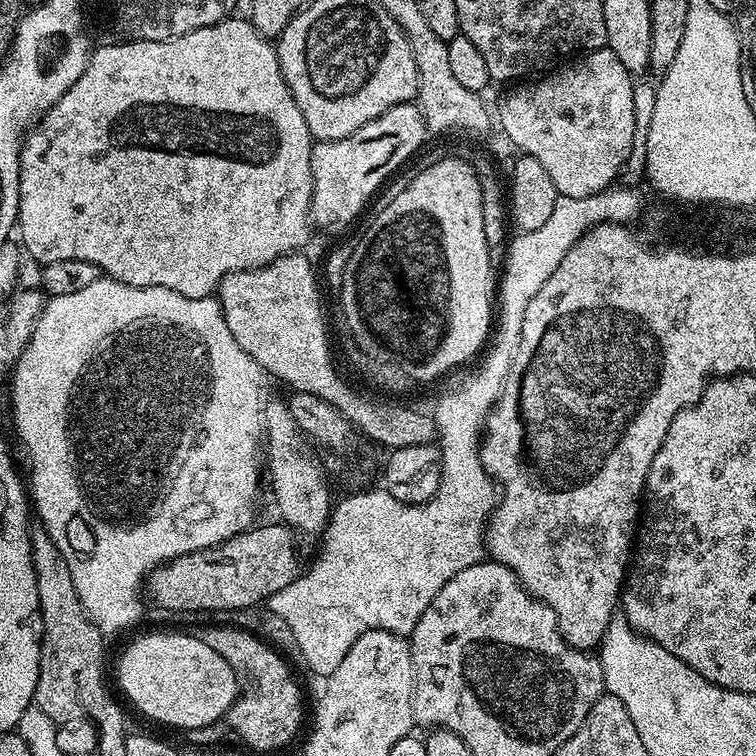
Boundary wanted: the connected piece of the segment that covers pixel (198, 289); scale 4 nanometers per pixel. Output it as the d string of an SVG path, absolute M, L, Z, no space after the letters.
M229 18L229 19L226 19L226 20L223 20L223 21L222 21L222 22L218 22L218 23L217 23L217 24L215 24L215 25L214 25L214 26L206 26L206 27L205 27L205 28L203 28L203 29L202 29L202 30L194 30L194 31L193 31L193 32L191 32L191 33L190 33L190 34L182 34L182 35L181 35L181 36L179 36L179 37L178 37L178 38L170 38L170 39L169 39L169 40L163 40L163 41L162 41L162 42L146 42L146 41L145 41L145 40L128 40L128 41L127 41L127 42L120 42L120 43L124 43L124 44L104 44L104 45L102 45L102 46L101 46L101 48L100 48L100 49L98 49L98 50L97 50L97 52L96 52L96 49L95 49L95 51L93 51L93 52L92 52L92 53L91 53L91 55L89 55L89 58L88 58L88 65L87 65L87 66L86 66L86 70L85 70L85 71L84 71L84 73L83 73L83 74L82 74L82 78L78 78L78 82L74 82L74 86L70 86L70 90L66 90L66 91L65 91L65 92L64 92L64 93L63 93L63 94L62 94L62 98L58 98L58 102L54 102L54 103L53 103L53 104L52 104L52 106L51 106L51 108L49 108L49 109L48 109L48 111L47 111L47 112L45 112L45 113L44 113L44 115L43 115L43 116L41 116L41 117L40 117L40 119L39 119L39 121L38 121L38 123L37 123L37 124L36 124L36 125L35 125L35 127L33 127L33 128L32 128L32 129L31 129L31 131L29 131L29 132L28 132L28 133L27 133L27 136L26 136L26 139L25 139L25 140L24 140L24 141L23 141L23 144L22 144L22 149L21 149L21 151L20 151L20 214L19 214L19 217L18 217L18 236L19 236L19 232L20 232L20 237L18 237L18 240L19 240L19 243L20 243L20 244L21 244L21 245L22 245L22 248L23 248L23 251L24 251L24 252L25 252L25 253L27 253L27 255L28 255L28 252L29 252L29 254L30 254L30 255L32 255L32 256L33 256L33 258L34 258L34 259L36 259L36 260L37 260L37 262L38 262L38 263L37 263L37 265L40 265L40 266L43 266L43 265L45 265L45 264L49 264L49 263L50 263L50 262L62 262L62 261L63 261L63 260L65 260L65 259L66 259L66 258L78 258L78 262L94 262L94 266L98 266L98 267L99 267L99 268L100 268L100 271L101 271L101 273L103 273L103 275L104 275L104 276L105 276L105 277L107 277L107 279L109 279L109 280L117 280L117 281L118 281L118 282L122 282L122 283L123 283L123 284L125 284L125 285L126 285L126 286L162 286L162 287L163 287L163 288L165 288L165 289L166 289L166 290L174 290L174 291L175 291L175 292L177 292L177 293L178 293L178 294L182 294L182 295L183 295L183 296L185 296L185 297L186 297L186 298L206 298L206 297L207 297L207 296L212 296L212 295L213 295L213 293L215 293L215 292L216 292L216 291L217 291L217 289L219 289L219 286L220 286L220 283L221 283L221 282L222 282L222 278L223 278L223 277L224 277L224 276L225 276L225 275L226 275L226 274L230 274L230 273L231 273L231 272L241 272L241 271L242 271L242 270L246 270L246 269L247 269L247 268L265 268L265 266L267 266L267 265L268 265L268 264L269 264L269 263L270 263L270 262L272 262L272 261L274 261L274 260L276 260L276 259L277 259L277 257L279 257L279 256L286 256L286 255L289 255L289 254L292 254L292 253L295 253L295 252L296 252L296 251L297 251L297 250L300 250L300 249L303 249L303 248L300 248L300 247L302 247L302 246L303 246L303 244L304 244L304 243L306 243L306 242L307 242L307 240L308 240L308 235L310 235L310 234L311 234L311 232L314 232L314 225L313 225L313 223L312 223L312 221L311 221L311 219L310 219L310 217L311 217L311 214L312 214L312 171L311 171L311 170L310 170L310 154L311 154L311 153L312 153L312 145L313 145L313 143L314 143L314 141L313 141L313 138L312 138L312 135L311 135L311 134L310 134L310 130L309 130L309 129L308 129L308 127L307 127L307 126L306 126L306 118L302 118L302 110L298 110L298 106L297 106L297 105L296 105L296 103L295 103L295 102L294 102L294 98L293 98L293 97L292 97L292 95L291 95L291 94L290 94L290 90L289 90L289 89L288 89L288 87L287 87L287 86L286 86L286 82L285 82L285 81L284 81L284 75L283 75L283 74L282 74L282 70L281 70L281 69L280 69L280 63L279 63L279 62L278 62L278 58L277 58L277 57L276 57L276 50L275 50L275 47L274 47L274 44L273 44L273 41L272 41L272 40L271 40L271 39L268 39L268 38L265 38L265 36L264 36L264 35L262 35L262 34L261 34L261 32L259 32L259 31L258 31L258 29L257 29L257 28L256 28L256 27L255 27L255 26L253 26L253 24L252 24L252 22L251 22L251 19L248 19L248 18L244 18L244 20L236 20L236 19L237 19L237 18Z

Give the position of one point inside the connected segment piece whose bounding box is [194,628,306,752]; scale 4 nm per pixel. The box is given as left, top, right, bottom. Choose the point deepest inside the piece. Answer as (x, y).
(268, 710)

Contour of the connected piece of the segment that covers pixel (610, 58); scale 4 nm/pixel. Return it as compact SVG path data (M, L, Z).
M607 46L598 49L597 52L589 52L581 55L579 58L573 59L571 62L565 63L560 67L549 71L547 74L541 75L539 79L537 79L541 79L537 84L524 82L519 86L513 87L516 89L500 104L500 120L498 116L498 124L504 127L504 132L508 135L509 142L512 143L514 147L520 148L516 150L519 150L525 156L538 158L538 162L542 162L542 167L546 169L546 174L550 174L550 182L554 182L554 186L559 195L569 196L570 198L582 198L595 192L602 192L605 188L609 187L609 185L615 181L612 179L619 174L620 167L627 162L628 155L632 152L632 139L636 136L636 92L632 89L634 76L633 73L626 70L626 66L622 66L622 62L618 62L618 54L614 54Z

